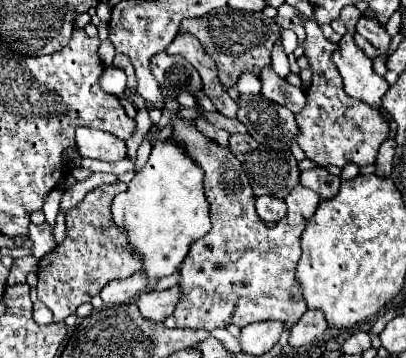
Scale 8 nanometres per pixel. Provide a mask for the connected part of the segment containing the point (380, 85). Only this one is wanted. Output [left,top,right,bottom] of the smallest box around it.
[333,33,387,107]

